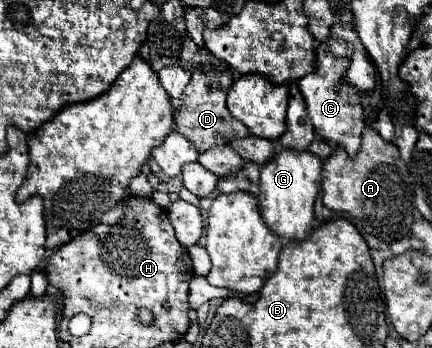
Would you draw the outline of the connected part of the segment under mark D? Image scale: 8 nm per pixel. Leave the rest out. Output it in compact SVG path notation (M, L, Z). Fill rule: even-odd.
M197 71L197 75L191 77L187 91L183 93L183 107L179 109L179 115L175 115L175 129L181 135L185 135L197 147L199 153L205 153L207 149L211 149L215 145L225 145L225 143L231 143L233 139L249 135L247 127L243 123L239 123L237 119L233 125L233 115L229 113L229 109L225 105L231 83L233 83L231 71L221 71L221 73Z

